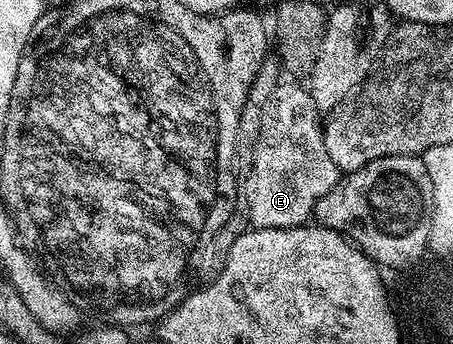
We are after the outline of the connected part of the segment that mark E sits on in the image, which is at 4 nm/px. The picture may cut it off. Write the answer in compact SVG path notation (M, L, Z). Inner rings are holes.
M296 81L278 82L275 92L267 96L261 126L255 135L257 151L253 154L253 167L243 178L244 209L248 225L255 230L308 223L318 200L339 185L337 165L327 153L322 115L315 108L308 89L293 82Z

